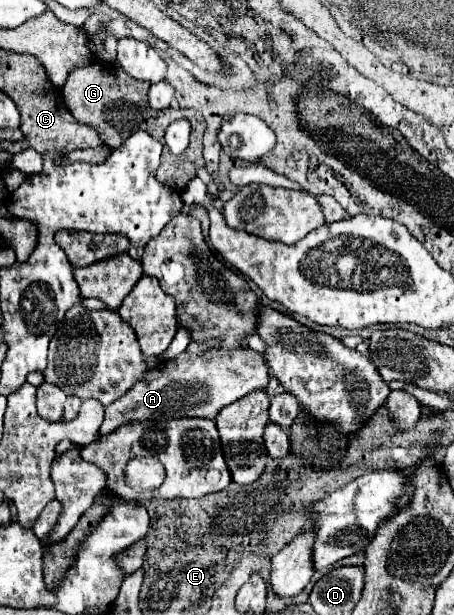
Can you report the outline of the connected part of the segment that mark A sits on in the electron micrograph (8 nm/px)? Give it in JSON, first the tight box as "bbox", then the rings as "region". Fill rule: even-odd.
{"bbox":[98,349,268,437],"region":[[[238,349],[232,353],[202,353],[190,355],[180,353],[176,359],[164,361],[150,369],[124,397],[106,407],[104,423],[98,437],[114,433],[118,427],[136,421],[168,421],[182,417],[204,417],[214,419],[218,411],[250,391],[264,389],[268,385],[268,367],[260,353],[252,349]]]}

